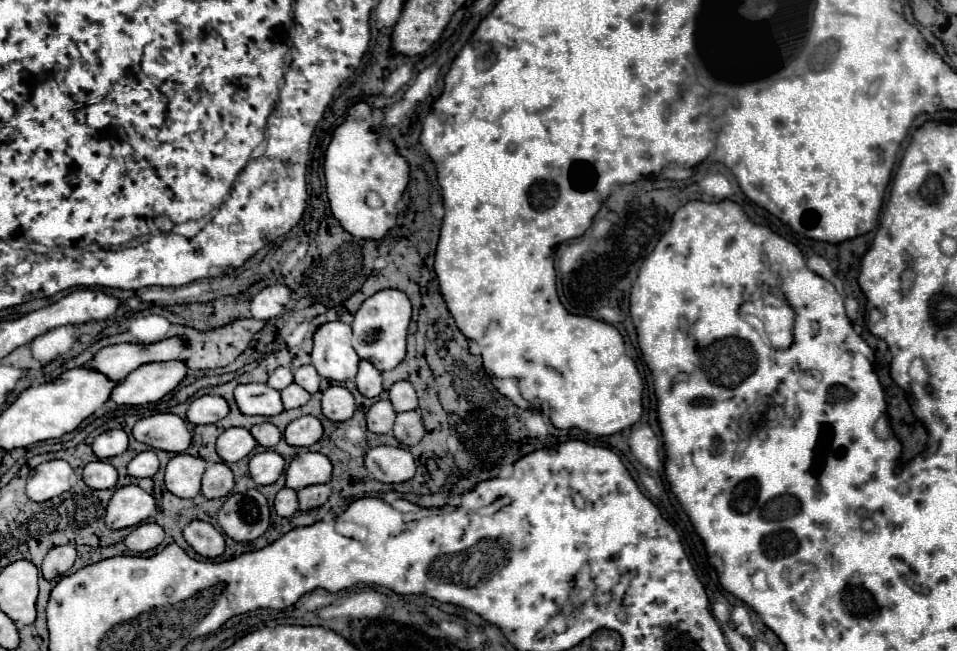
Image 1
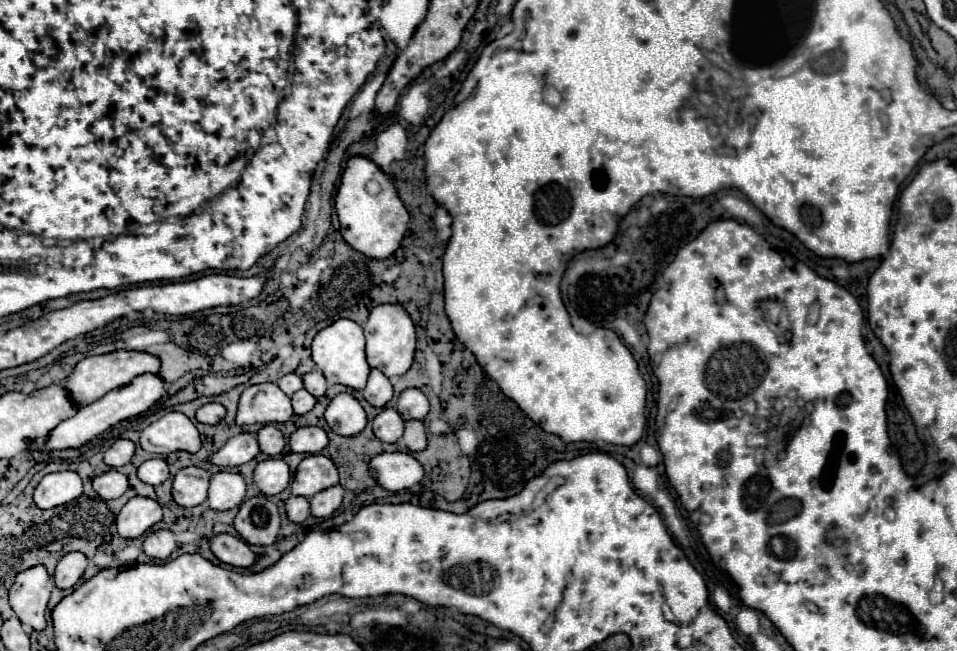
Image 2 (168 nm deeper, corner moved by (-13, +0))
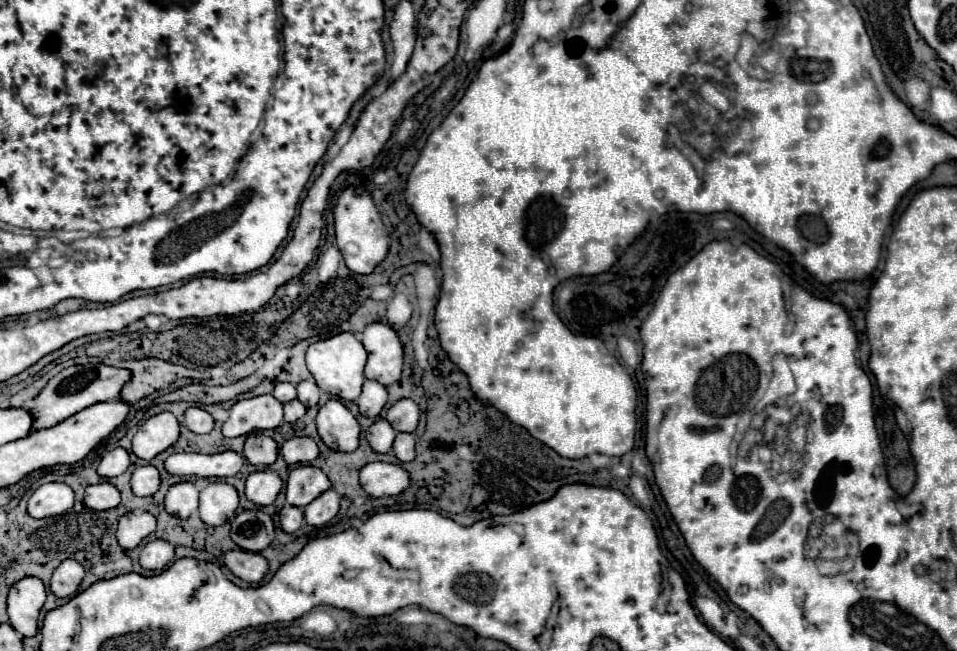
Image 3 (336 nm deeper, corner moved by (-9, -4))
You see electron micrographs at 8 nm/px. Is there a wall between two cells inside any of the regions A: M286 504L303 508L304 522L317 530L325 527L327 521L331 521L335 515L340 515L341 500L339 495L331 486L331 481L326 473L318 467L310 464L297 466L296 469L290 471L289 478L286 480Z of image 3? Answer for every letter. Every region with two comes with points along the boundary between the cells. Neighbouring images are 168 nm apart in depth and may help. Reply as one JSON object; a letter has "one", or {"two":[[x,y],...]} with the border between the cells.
{"A":{"two":[[331,488],[323,491],[303,508]]}}

